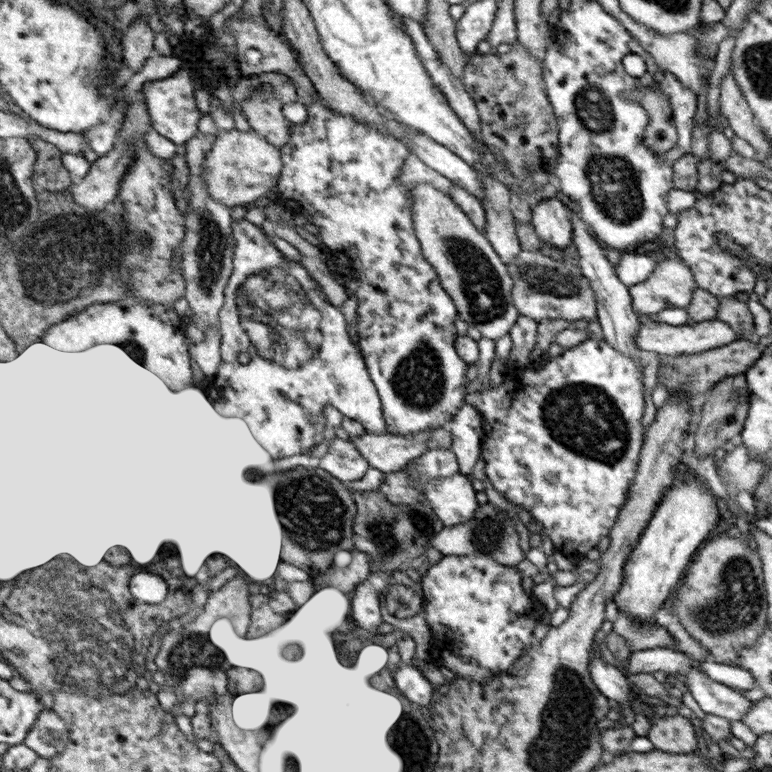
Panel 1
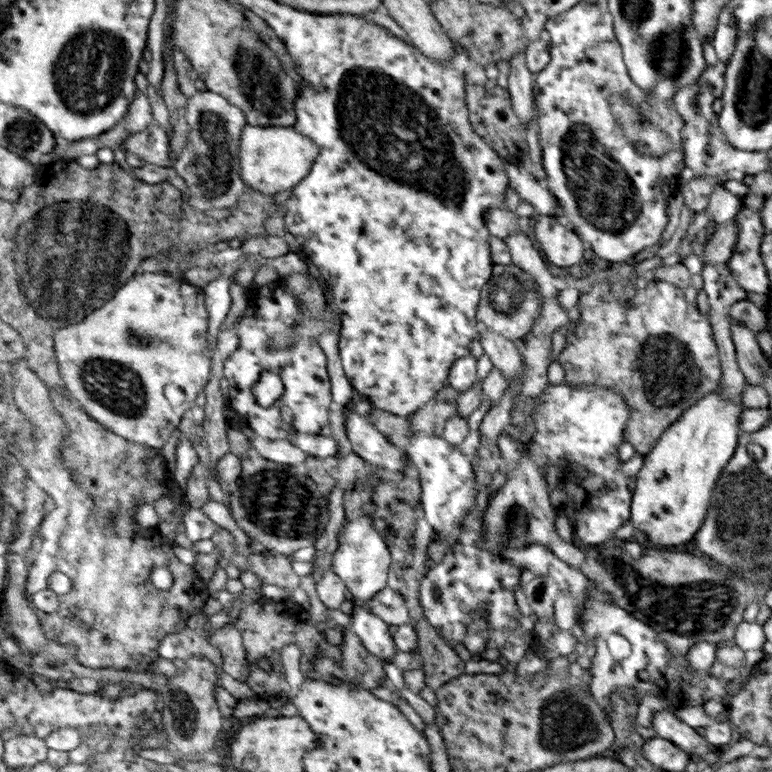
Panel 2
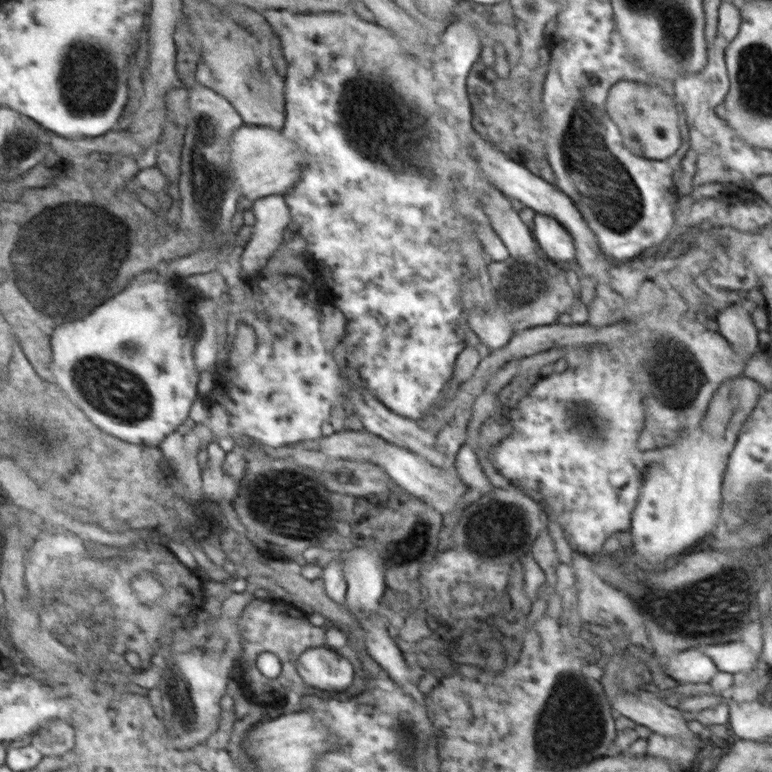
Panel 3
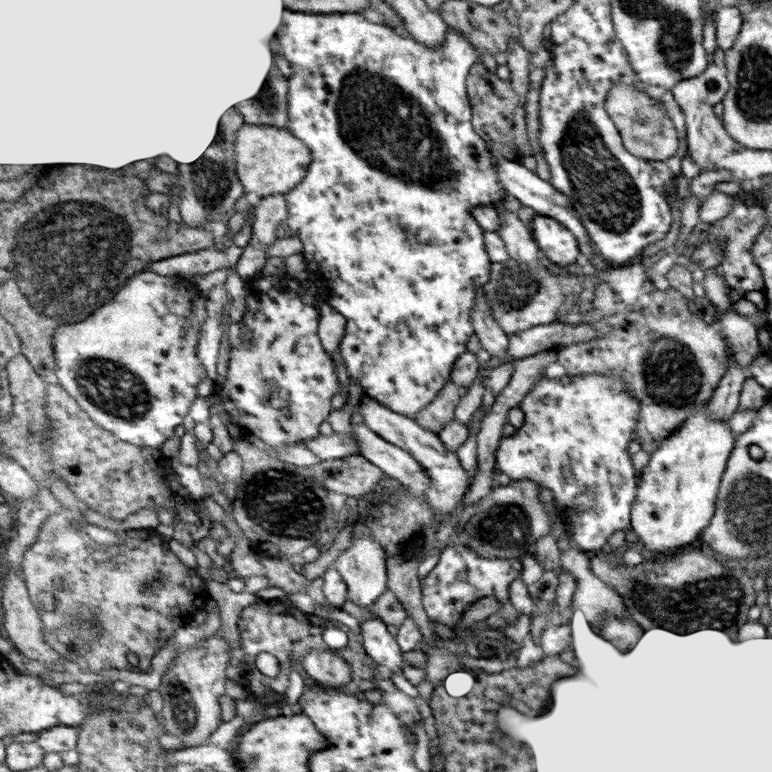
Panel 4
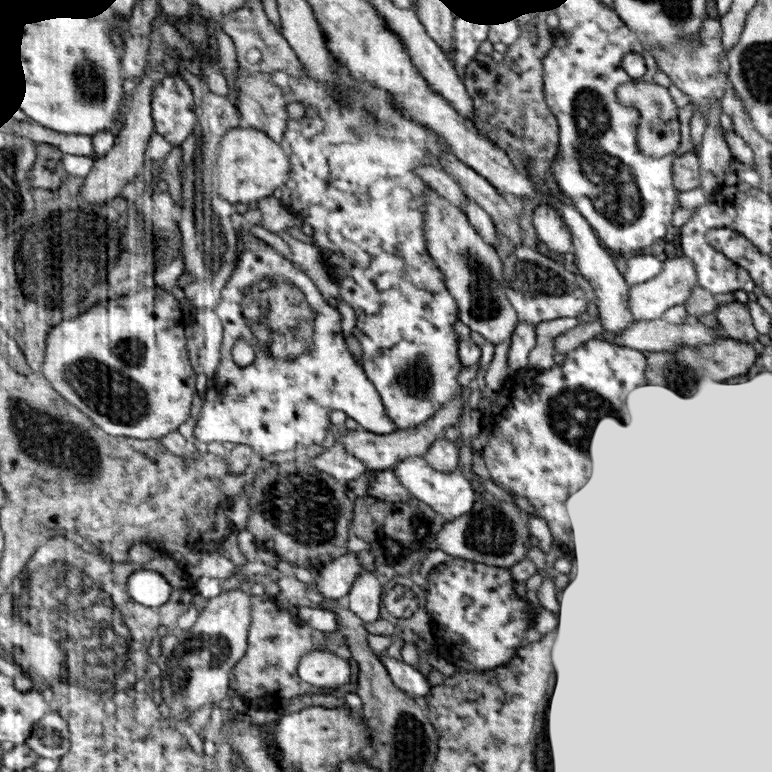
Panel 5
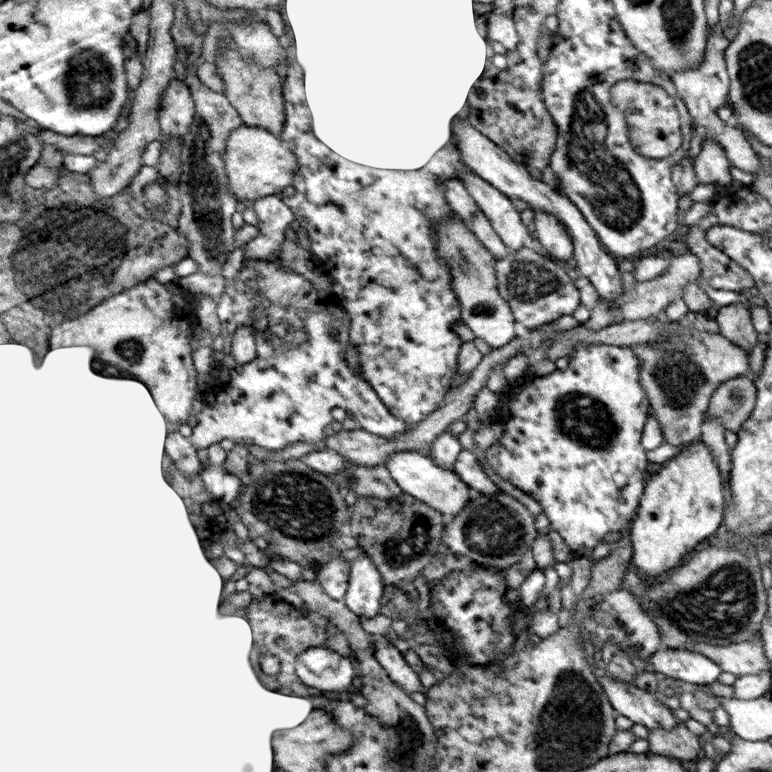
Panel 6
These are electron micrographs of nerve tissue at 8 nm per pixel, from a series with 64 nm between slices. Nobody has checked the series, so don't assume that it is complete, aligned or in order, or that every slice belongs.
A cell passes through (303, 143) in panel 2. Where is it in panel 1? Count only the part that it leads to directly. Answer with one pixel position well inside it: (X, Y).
(243, 167)

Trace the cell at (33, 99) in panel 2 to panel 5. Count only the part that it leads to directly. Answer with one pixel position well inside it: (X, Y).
(55, 56)

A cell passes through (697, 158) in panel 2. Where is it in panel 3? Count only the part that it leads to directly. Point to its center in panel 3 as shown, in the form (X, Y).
(699, 94)

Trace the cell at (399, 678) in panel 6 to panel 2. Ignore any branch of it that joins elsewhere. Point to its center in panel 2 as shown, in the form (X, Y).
(373, 633)

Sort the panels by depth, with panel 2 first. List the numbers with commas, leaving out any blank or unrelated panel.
2, 4, 3, 6, 5, 1

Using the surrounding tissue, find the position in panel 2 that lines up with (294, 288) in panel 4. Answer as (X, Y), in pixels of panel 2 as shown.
(294, 288)

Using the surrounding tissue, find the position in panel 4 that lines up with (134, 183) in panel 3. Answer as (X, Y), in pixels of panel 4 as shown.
(134, 183)

